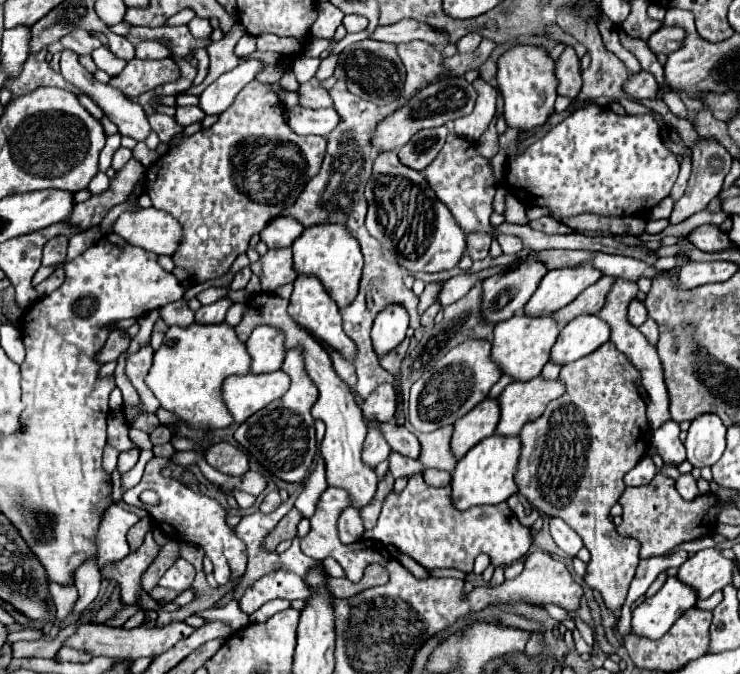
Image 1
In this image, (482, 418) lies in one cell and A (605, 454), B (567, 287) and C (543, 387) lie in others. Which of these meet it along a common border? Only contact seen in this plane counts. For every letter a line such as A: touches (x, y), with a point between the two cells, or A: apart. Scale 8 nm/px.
A: apart
B: apart
C: touches (499, 415)

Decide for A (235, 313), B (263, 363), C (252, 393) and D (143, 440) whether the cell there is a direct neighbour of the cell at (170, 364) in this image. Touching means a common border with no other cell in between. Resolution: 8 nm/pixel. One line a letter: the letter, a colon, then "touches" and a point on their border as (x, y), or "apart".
A: touches (229, 324)
B: touches (249, 356)
C: touches (222, 393)
D: apart

